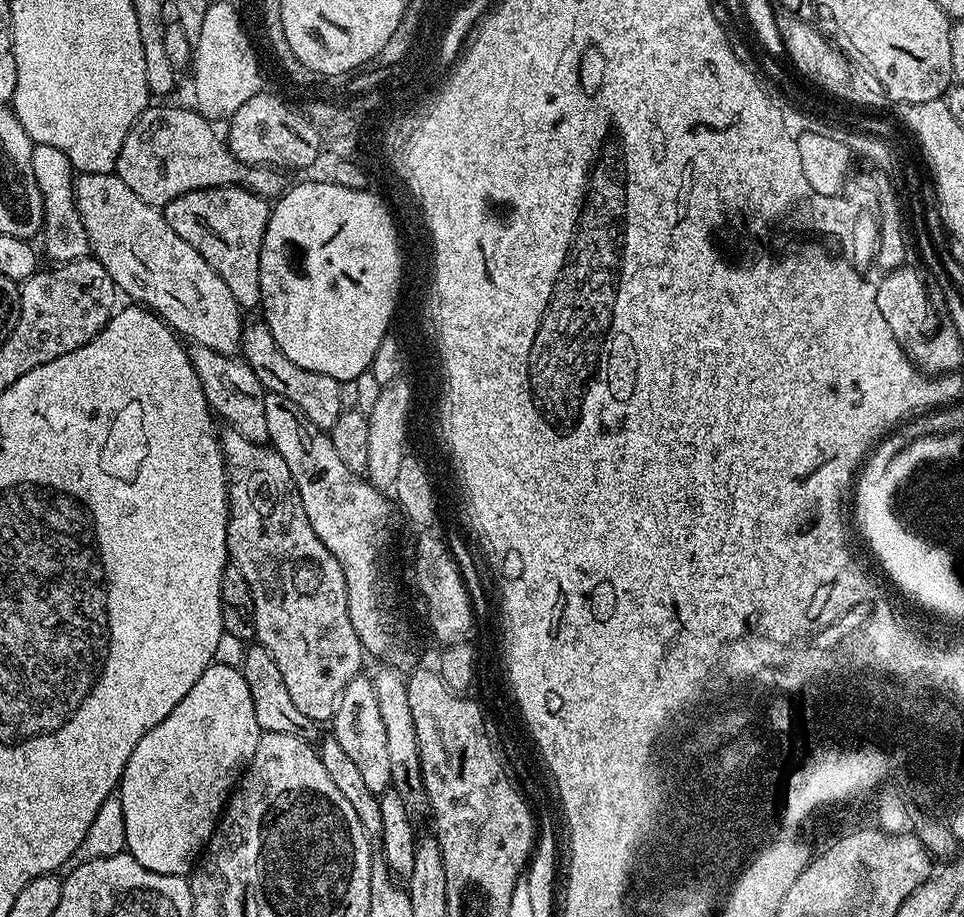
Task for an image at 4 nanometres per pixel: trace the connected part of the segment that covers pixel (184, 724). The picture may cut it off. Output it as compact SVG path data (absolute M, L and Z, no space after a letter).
M219 662L209 664L202 674L202 678L198 678L198 682L194 682L194 686L190 686L190 694L186 694L186 698L182 698L182 702L178 702L178 706L174 706L174 710L170 710L170 714L166 714L166 718L162 718L162 722L158 722L158 726L154 726L154 730L146 730L146 734L142 734L142 742L138 742L138 746L134 746L134 754L130 754L130 758L126 762L118 785L118 799L122 802L122 814L126 818L126 851L128 855L133 856L142 866L146 866L146 870L154 870L154 874L187 877L199 861L204 849L207 848L212 833L216 831L216 826L224 811L224 805L228 803L233 788L243 776L244 769L254 758L254 750L258 750L261 735L262 729L258 726L258 714L254 714L254 698L250 698L250 686L246 682L243 671Z

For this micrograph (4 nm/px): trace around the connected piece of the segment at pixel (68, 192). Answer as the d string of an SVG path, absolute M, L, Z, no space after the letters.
M33 144L30 166L34 166L34 182L38 182L38 190L42 194L42 241L44 240L45 254L52 259L53 265L81 260L89 255L90 249L86 238L86 226L82 226L82 218L76 205L76 182L70 158L66 158L66 154L62 154L62 150L57 150L54 146Z

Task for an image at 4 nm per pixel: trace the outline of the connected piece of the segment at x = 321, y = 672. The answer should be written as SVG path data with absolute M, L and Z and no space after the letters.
M231 430L225 433L219 441L220 453L224 455L224 473L228 479L226 542L231 563L242 570L250 586L256 640L259 647L265 648L270 658L274 658L274 666L282 670L282 682L286 682L286 691L300 713L317 722L331 721L342 690L346 690L353 678L361 675L360 663L366 660L364 647L350 622L342 566L338 566L338 558L334 558L318 534L314 534L314 526L310 526L310 518L306 518L290 466L286 466L286 458L282 458L280 451L275 447L268 448L267 443L256 444Z

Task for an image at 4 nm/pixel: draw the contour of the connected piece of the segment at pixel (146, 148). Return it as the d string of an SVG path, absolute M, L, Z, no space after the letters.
M149 106L145 108L144 113L134 122L134 126L130 130L130 134L126 134L126 142L122 142L122 150L118 154L116 159L115 175L122 178L122 182L126 182L126 186L130 186L130 190L134 190L134 194L138 194L138 198L142 198L142 202L146 202L150 206L163 209L165 204L169 204L174 198L179 196L185 196L188 192L197 192L199 188L227 188L229 186L239 186L241 188L249 188L252 192L257 192L259 196L265 198L276 198L285 191L286 183L284 184L285 173L275 168L269 168L267 166L249 166L241 164L238 158L234 158L228 150L225 137L220 136L215 132L213 121L208 120L204 116L200 115L198 111L188 108L155 108L155 106Z

